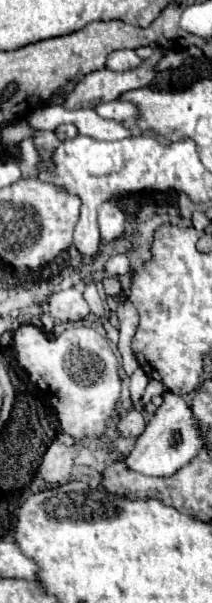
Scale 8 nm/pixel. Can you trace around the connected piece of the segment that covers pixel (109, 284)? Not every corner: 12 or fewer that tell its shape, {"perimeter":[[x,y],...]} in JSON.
{"perimeter":[[106,277],[104,291],[110,297],[128,297],[116,277]]}

